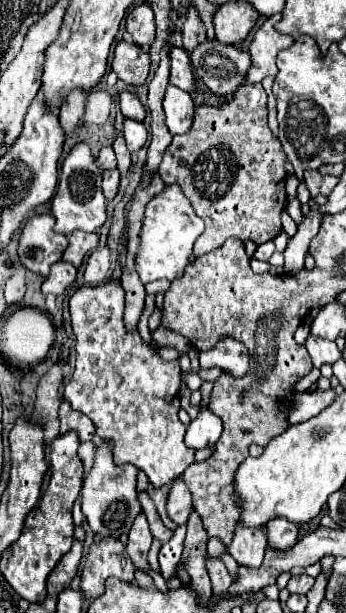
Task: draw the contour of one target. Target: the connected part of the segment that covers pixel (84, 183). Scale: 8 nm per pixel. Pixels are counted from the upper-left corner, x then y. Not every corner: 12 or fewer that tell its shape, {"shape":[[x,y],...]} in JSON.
{"shape":[[74,145],[52,197],[54,231],[106,221],[102,171]]}

